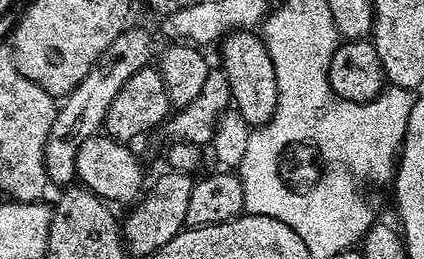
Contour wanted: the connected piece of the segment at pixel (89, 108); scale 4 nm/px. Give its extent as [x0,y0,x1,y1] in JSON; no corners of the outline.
[45,27,155,186]

